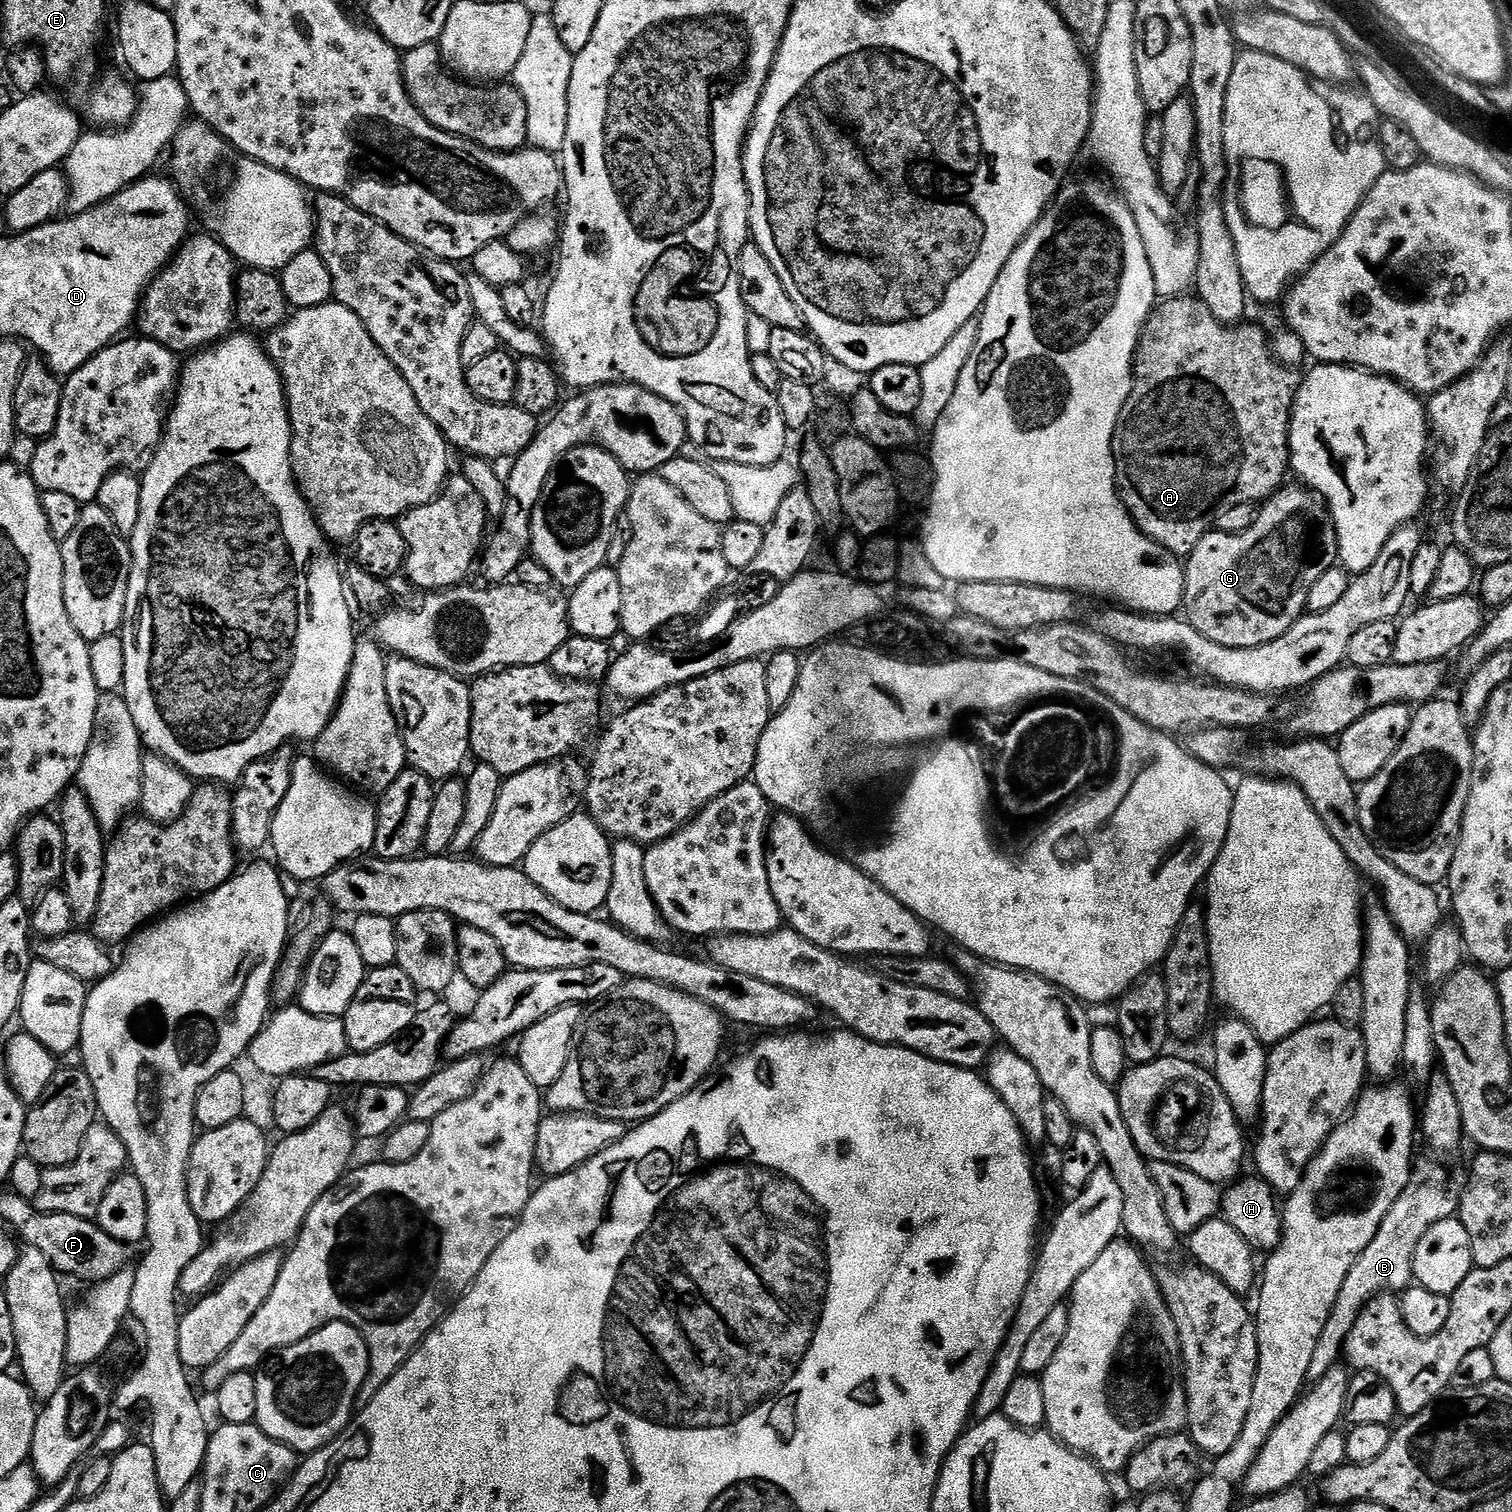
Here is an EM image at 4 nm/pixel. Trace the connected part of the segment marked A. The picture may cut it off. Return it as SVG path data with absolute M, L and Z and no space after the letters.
M1195 295L1173 296L1157 303L1152 309L1152 315L1148 317L1140 332L1140 341L1136 343L1136 355L1132 361L1132 389L1126 406L1122 406L1122 414L1118 418L1112 439L1112 453L1116 463L1116 490L1120 493L1120 503L1132 515L1132 521L1155 544L1161 544L1165 550L1177 558L1187 558L1192 552L1192 547L1205 534L1213 531L1216 518L1220 513L1243 504L1259 505L1280 491L1285 483L1284 475L1287 477L1290 472L1288 431L1292 417L1292 403L1298 387L1298 376L1295 376L1290 369L1283 368L1272 357L1263 330L1248 323L1244 322L1239 326L1219 324L1214 314L1210 314L1208 307Z

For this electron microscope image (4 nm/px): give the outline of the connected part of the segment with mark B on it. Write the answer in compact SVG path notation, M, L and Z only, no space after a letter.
M1417 1163L1412 1169L1412 1177L1406 1190L1402 1190L1394 1206L1390 1206L1390 1214L1382 1218L1382 1226L1378 1226L1374 1242L1370 1242L1370 1246L1366 1246L1366 1250L1362 1250L1362 1254L1357 1256L1354 1266L1350 1266L1350 1274L1346 1274L1346 1282L1342 1282L1342 1290L1338 1290L1334 1310L1330 1310L1326 1326L1322 1326L1318 1346L1314 1346L1314 1358L1310 1361L1308 1371L1309 1381L1315 1382L1322 1378L1322 1374L1326 1374L1326 1370L1337 1367L1344 1343L1358 1314L1375 1296L1403 1293L1413 1283L1414 1250L1418 1250L1422 1234L1426 1234L1426 1230L1430 1230L1434 1222L1453 1219L1457 1212L1457 1197L1448 1196L1447 1174L1436 1164Z

